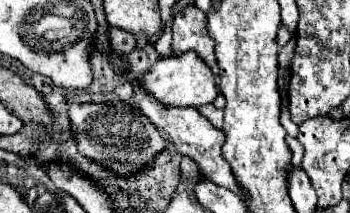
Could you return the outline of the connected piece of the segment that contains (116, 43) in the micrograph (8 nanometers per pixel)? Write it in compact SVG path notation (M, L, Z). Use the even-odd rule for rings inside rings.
M119 27L111 29L111 49L115 53L131 53L135 49L135 43L137 39L129 31L123 31Z

